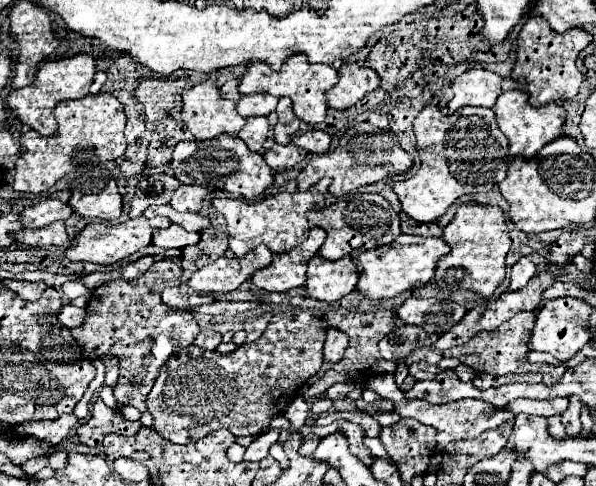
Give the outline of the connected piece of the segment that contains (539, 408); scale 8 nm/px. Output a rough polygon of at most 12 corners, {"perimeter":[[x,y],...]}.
{"perimeter":[[514,399],[504,409],[514,415],[560,415],[568,399]]}

